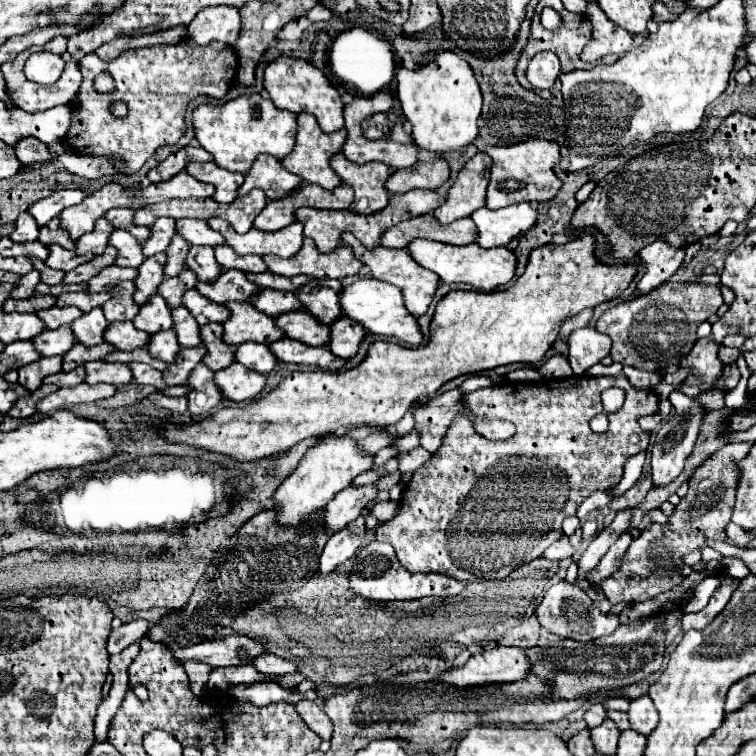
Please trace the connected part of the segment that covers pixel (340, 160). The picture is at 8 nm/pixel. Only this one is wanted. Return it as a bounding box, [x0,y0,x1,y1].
[332,152,392,214]

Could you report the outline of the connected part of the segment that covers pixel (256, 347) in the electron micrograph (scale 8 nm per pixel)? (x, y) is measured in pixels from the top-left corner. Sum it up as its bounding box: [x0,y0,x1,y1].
[236,342,278,374]

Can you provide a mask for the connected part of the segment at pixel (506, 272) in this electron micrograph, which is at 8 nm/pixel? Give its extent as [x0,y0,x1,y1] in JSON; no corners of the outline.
[408,240,516,292]

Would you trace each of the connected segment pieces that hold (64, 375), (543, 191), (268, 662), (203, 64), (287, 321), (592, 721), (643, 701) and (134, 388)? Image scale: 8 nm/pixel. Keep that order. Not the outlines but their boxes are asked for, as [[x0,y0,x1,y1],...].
[[43,366,86,387],[486,140,562,210],[252,654,298,674],[66,38,238,174],[276,312,330,346],[584,704,606,728],[628,696,658,736],[96,382,158,408]]

